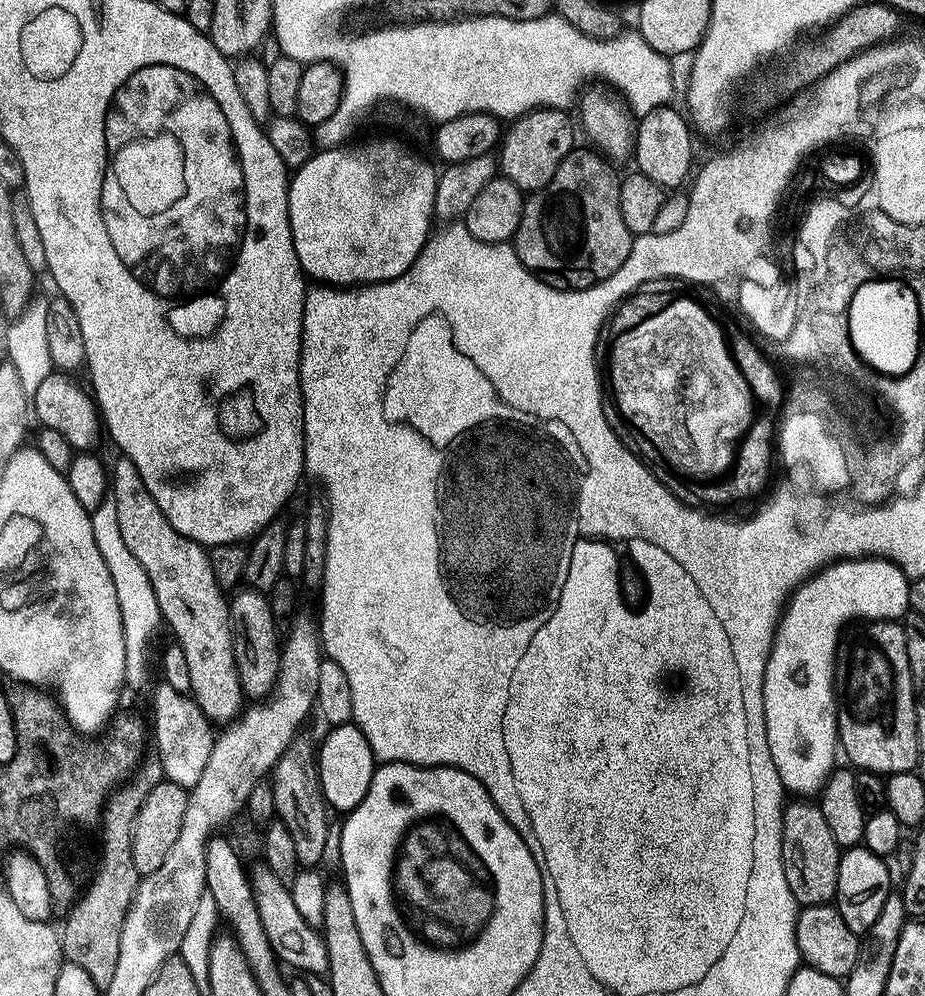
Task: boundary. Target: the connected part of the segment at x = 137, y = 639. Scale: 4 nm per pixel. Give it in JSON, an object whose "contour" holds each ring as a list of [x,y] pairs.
{"contour":[[[110,500],[95,508],[92,516],[92,533],[98,546],[98,554],[106,562],[106,570],[110,570],[110,578],[118,594],[120,617],[124,623],[126,641],[126,666],[124,678],[127,687],[144,688],[148,684],[148,635],[152,628],[161,627],[158,602],[154,598],[154,590],[150,586],[150,578],[146,578],[146,570],[142,570],[142,562],[130,554],[126,542],[122,539],[122,530],[118,528],[118,512]]]}

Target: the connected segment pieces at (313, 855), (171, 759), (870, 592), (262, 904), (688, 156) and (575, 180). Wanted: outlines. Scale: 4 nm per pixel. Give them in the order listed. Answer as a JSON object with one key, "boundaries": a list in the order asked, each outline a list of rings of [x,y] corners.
{"boundaries":[[[[303,738],[293,740],[272,769],[270,781],[276,807],[275,815],[284,823],[286,830],[290,830],[290,838],[294,842],[301,869],[315,869],[316,863],[328,852],[328,815],[330,812],[320,790],[318,768],[314,763],[314,744]]],[[[163,682],[157,684],[156,693],[152,696],[152,720],[150,716],[151,731],[156,731],[154,752],[162,762],[164,779],[191,790],[198,778],[202,778],[206,762],[210,762],[213,725],[191,695],[174,690],[174,686]]],[[[857,558],[837,560],[820,569],[792,593],[776,625],[776,636],[772,639],[772,649],[764,671],[766,738],[770,746],[770,758],[778,770],[778,778],[784,784],[785,793],[796,798],[815,797],[827,782],[829,772],[837,767],[838,692],[834,685],[838,680],[838,649],[841,647],[840,631],[844,624],[851,620],[871,622],[903,617],[909,611],[909,583],[903,570],[890,560]]],[[[260,866],[256,873],[253,871],[250,881],[256,895],[256,906],[266,932],[266,938],[269,939],[269,944],[279,963],[297,968],[300,971],[297,973],[300,974],[323,977],[328,970],[328,955],[324,937],[317,929],[312,928],[310,922],[306,922],[306,918],[302,918],[301,912],[294,907],[291,887],[282,883],[278,874],[274,874],[266,866]]],[[[665,106],[652,108],[650,114],[639,117],[634,128],[634,161],[635,167],[646,178],[658,182],[666,190],[676,190],[681,187],[684,179],[691,177],[694,172],[692,168],[692,136],[693,129],[690,120],[683,111]]],[[[573,147],[554,178],[525,199],[514,247],[522,266],[539,274],[554,288],[589,288],[614,274],[632,249],[632,232],[626,230],[618,206],[621,177],[599,151]]]]}

